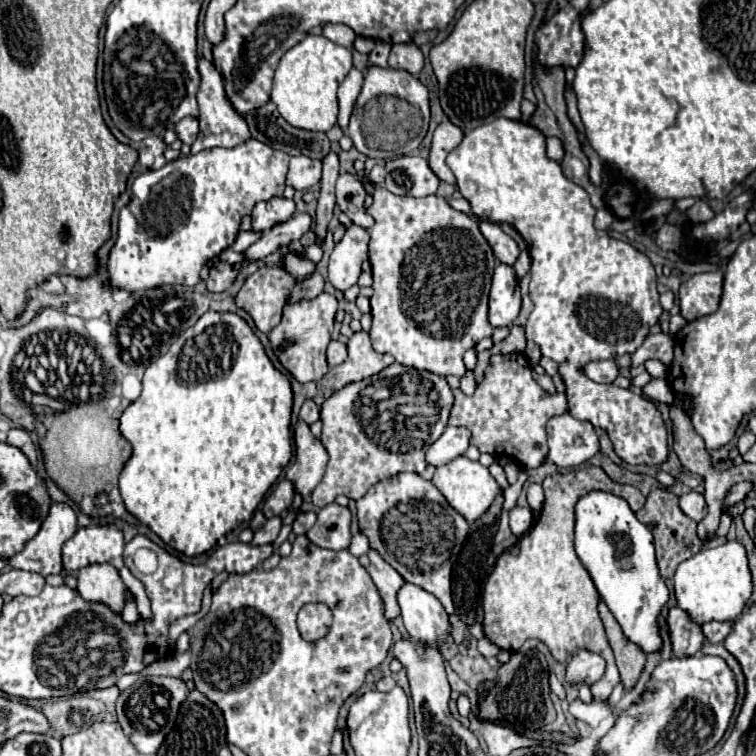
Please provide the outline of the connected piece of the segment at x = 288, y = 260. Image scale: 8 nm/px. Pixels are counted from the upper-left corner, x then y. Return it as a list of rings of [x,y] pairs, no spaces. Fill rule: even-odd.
[[[288,253],[288,255],[284,255],[284,269],[286,269],[288,273],[292,273],[294,277],[302,279],[302,277],[312,275],[314,263],[312,263],[310,259],[306,259],[306,257],[298,257],[298,255],[294,255],[294,253]]]

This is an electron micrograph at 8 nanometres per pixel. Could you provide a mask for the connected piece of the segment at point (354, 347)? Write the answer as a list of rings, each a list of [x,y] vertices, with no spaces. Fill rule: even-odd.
[[[358,331],[348,341],[348,359],[342,365],[332,367],[320,379],[320,391],[324,399],[328,399],[344,385],[372,377],[374,373],[380,373],[384,367],[386,367],[384,355],[372,349],[370,335],[364,331]]]

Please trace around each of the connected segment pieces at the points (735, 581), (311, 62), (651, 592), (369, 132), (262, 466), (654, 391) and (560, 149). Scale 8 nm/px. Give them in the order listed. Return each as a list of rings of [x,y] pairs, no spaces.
[[[738,541],[718,547],[706,547],[688,561],[680,563],[674,575],[676,607],[688,613],[690,621],[704,625],[708,621],[734,621],[746,607],[752,593],[746,549]]]
[[[308,35],[298,45],[288,49],[280,59],[274,75],[272,103],[280,115],[298,129],[330,131],[338,121],[338,85],[352,69],[352,51],[332,43],[324,35]]]
[[[590,491],[574,507],[574,547],[580,563],[590,573],[600,597],[620,623],[624,635],[646,653],[662,647],[658,615],[668,601],[668,589],[658,575],[654,539],[650,529],[640,523],[630,505],[612,493]]]
[[[372,65],[366,75],[364,75],[364,85],[360,91],[360,97],[352,109],[352,117],[348,123],[348,137],[354,141],[354,147],[366,155],[366,157],[380,157],[380,159],[392,159],[402,157],[412,153],[414,149],[418,149],[418,145],[422,143],[426,131],[428,131],[428,121],[430,121],[430,103],[428,103],[428,89],[418,81],[418,77],[414,77],[408,71],[402,69],[392,69],[392,67],[376,67]]]
[[[206,311],[192,327],[188,327],[170,347],[166,355],[156,359],[144,373],[142,379],[142,393],[140,397],[122,413],[120,417],[120,431],[122,435],[132,443],[132,457],[124,465],[120,475],[120,493],[124,499],[124,505],[130,513],[138,517],[140,523],[148,525],[166,545],[172,549],[194,557],[210,551],[220,537],[234,531],[244,521],[252,519],[254,509],[264,499],[272,483],[278,479],[282,469],[288,465],[292,457],[292,445],[290,445],[290,415],[292,415],[292,385],[290,379],[280,373],[270,357],[266,355],[260,339],[252,331],[252,327],[236,313],[222,313],[222,311]]]
[[[652,379],[648,385],[642,387],[642,393],[654,401],[654,403],[666,403],[666,405],[672,405],[674,403],[674,395],[672,395],[672,389],[668,387],[666,381],[662,379]]]
[[[548,137],[546,139],[546,147],[548,147],[548,157],[554,161],[562,161],[564,157],[564,145],[558,137]]]

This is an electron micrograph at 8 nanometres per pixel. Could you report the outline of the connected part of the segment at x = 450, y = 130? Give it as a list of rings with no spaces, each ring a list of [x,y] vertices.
[[[444,121],[436,127],[434,135],[432,135],[432,147],[430,147],[430,157],[428,157],[428,165],[430,169],[436,173],[438,179],[446,181],[446,183],[454,183],[456,179],[452,177],[450,167],[446,165],[446,155],[460,145],[464,133],[460,127],[452,125],[450,121]]]

